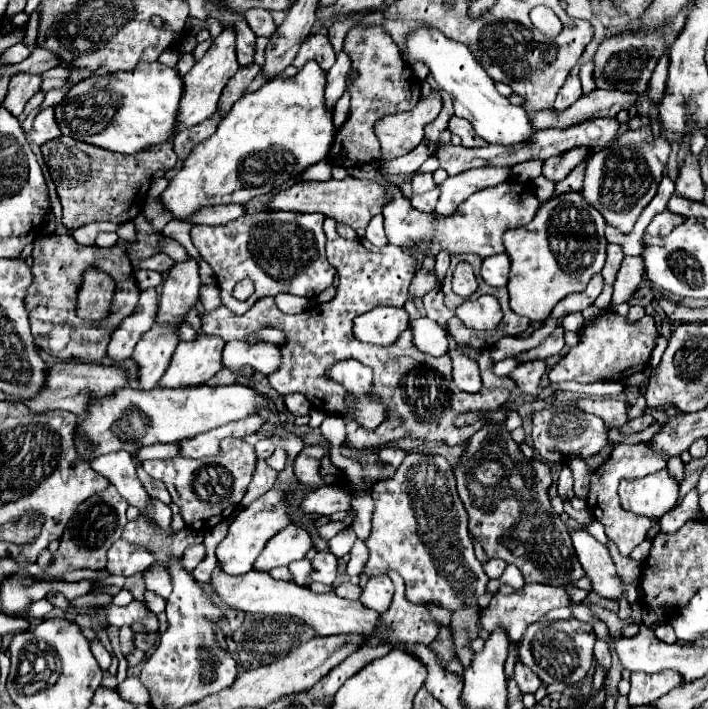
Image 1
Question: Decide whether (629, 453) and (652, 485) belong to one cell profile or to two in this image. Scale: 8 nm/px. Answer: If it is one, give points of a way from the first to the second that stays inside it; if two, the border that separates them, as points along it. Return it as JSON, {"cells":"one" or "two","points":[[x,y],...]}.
{"cells":"two","points":[[659,520],[647,518],[647,516],[637,516],[633,512],[623,510],[618,491],[620,483],[624,479],[644,478],[649,474],[666,469]]}

